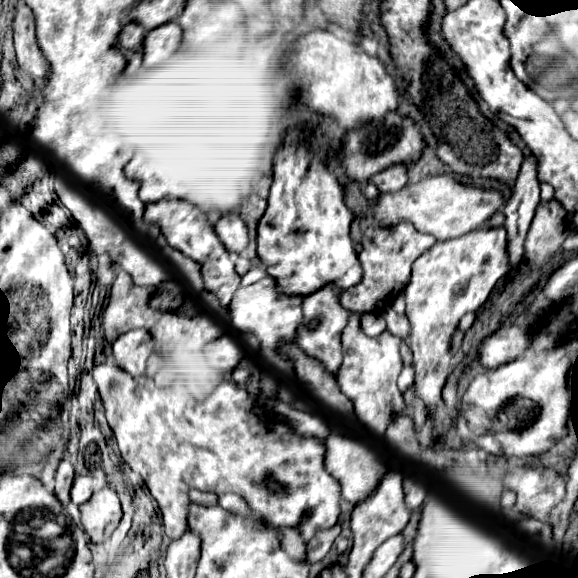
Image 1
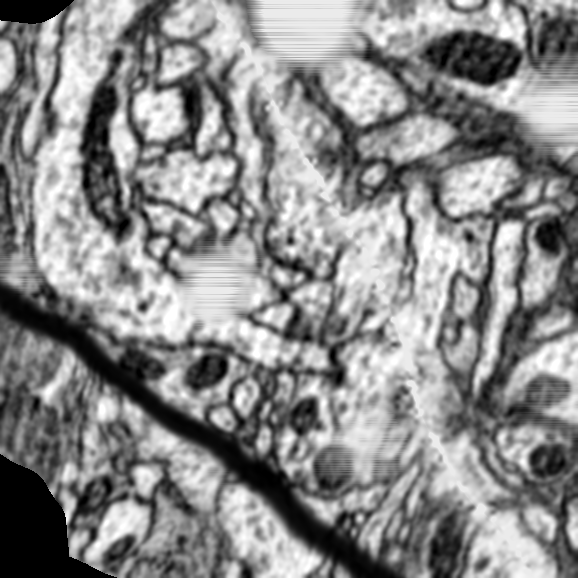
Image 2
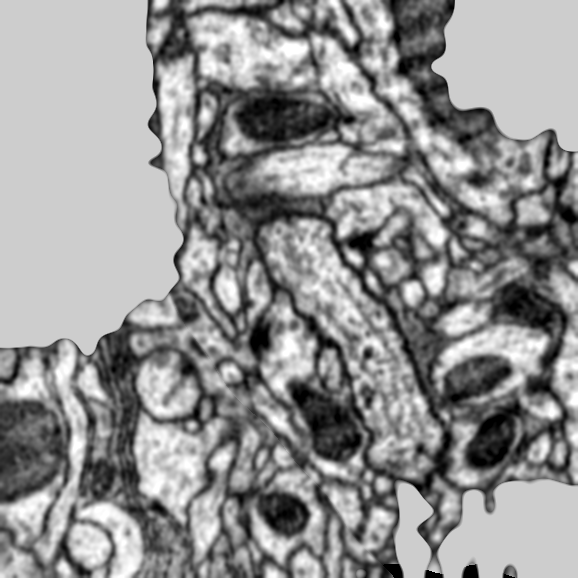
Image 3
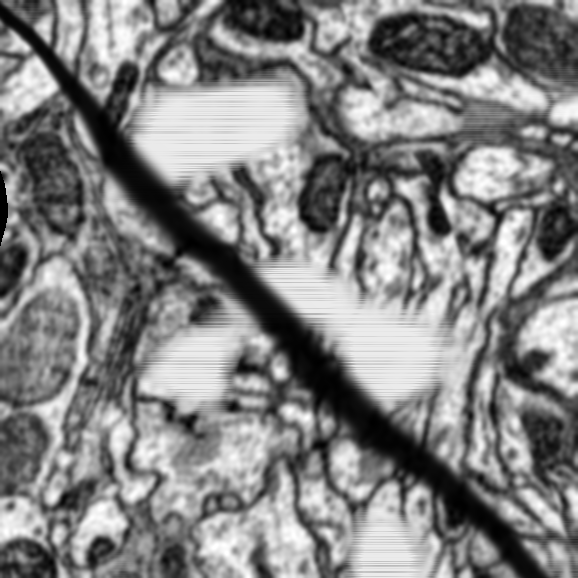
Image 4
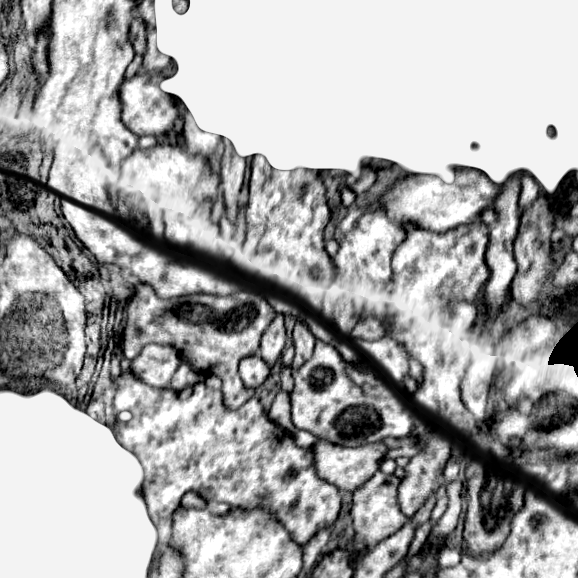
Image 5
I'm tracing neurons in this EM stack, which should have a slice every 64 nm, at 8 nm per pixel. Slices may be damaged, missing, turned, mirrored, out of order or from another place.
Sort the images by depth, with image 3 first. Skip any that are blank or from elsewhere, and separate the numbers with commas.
3, 1, 5, 2, 4

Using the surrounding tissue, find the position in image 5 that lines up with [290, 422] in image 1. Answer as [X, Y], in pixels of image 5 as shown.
[295, 437]

